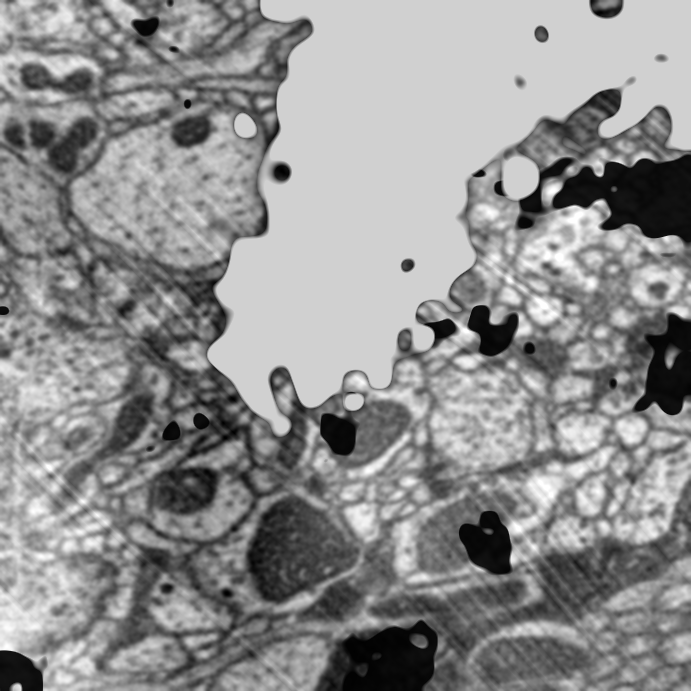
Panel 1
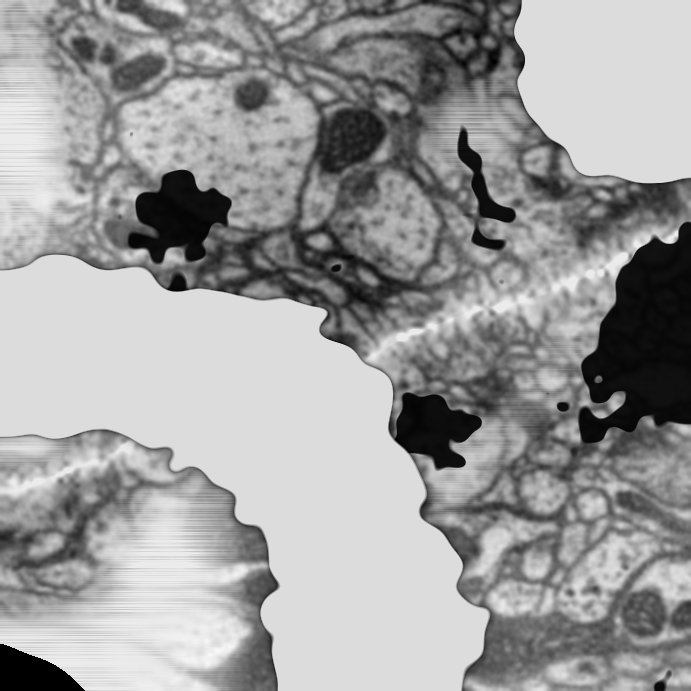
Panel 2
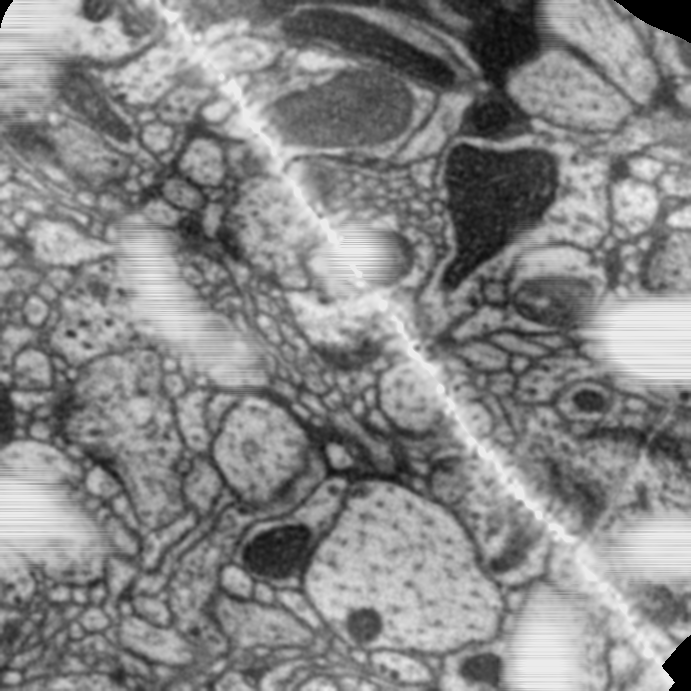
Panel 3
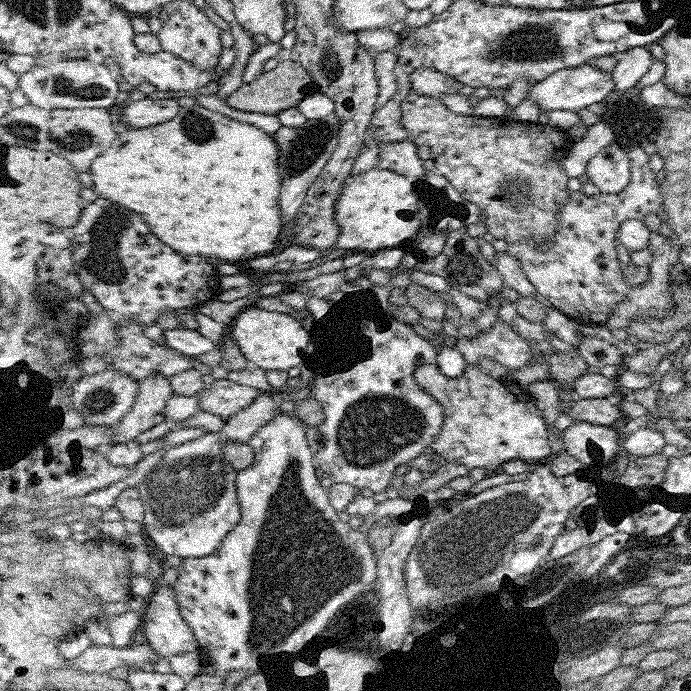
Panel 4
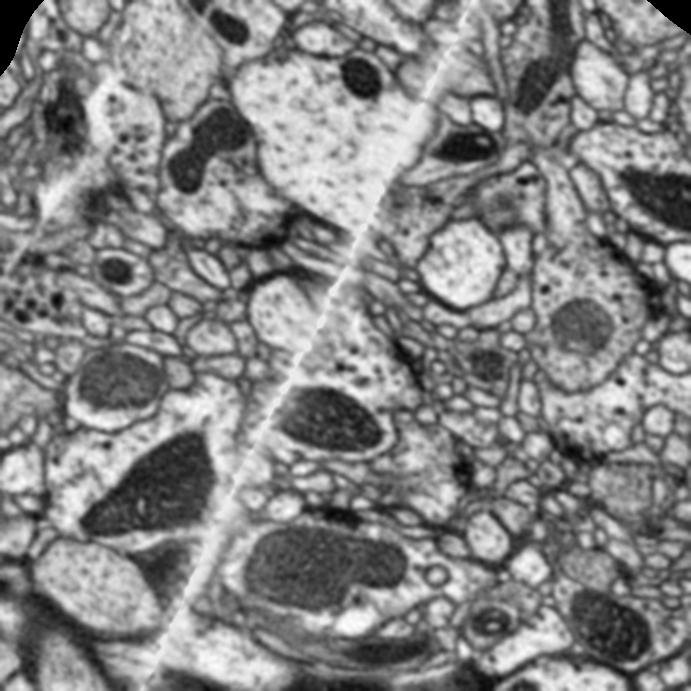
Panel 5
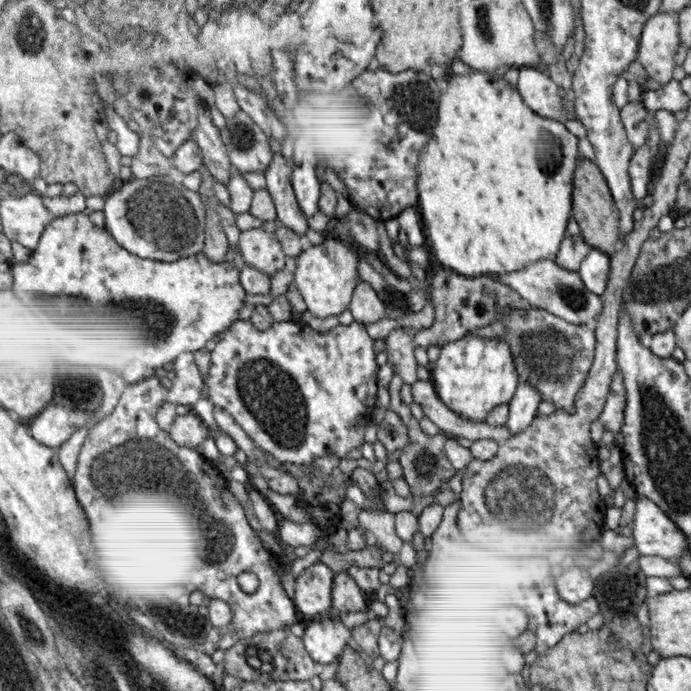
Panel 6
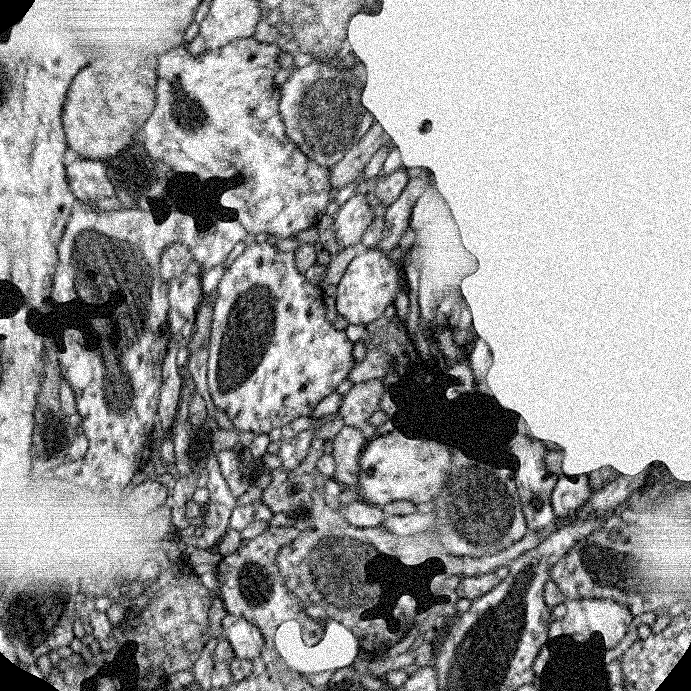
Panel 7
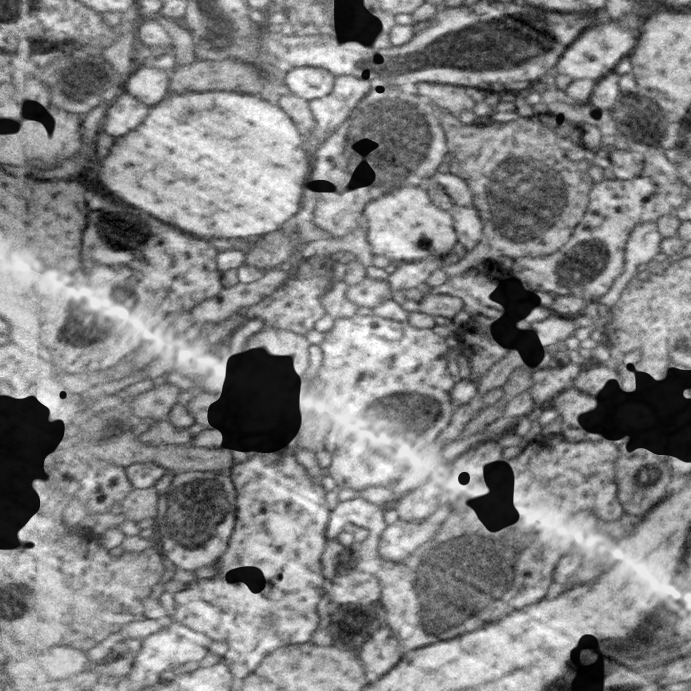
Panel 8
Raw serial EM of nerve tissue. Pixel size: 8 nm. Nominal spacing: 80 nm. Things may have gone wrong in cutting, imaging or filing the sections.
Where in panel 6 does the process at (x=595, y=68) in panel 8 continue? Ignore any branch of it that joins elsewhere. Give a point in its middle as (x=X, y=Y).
(x=654, y=535)

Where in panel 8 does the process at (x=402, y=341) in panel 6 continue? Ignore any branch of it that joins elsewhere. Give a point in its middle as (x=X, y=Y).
(x=370, y=293)

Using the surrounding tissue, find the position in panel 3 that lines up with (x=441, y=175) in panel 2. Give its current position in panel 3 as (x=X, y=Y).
(x=207, y=495)

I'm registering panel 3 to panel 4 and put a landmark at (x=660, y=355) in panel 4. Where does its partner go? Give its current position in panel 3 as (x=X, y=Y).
(x=86, y=204)

